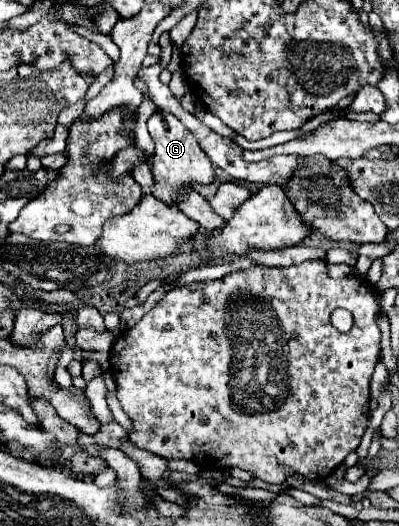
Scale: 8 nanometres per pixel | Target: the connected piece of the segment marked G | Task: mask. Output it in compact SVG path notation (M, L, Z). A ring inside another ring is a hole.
M155 113L147 121L149 133L155 141L155 153L153 153L153 195L161 199L167 205L175 203L175 189L181 185L189 185L193 181L197 183L211 183L215 179L213 163L205 155L205 151L199 147L197 137L171 113Z

